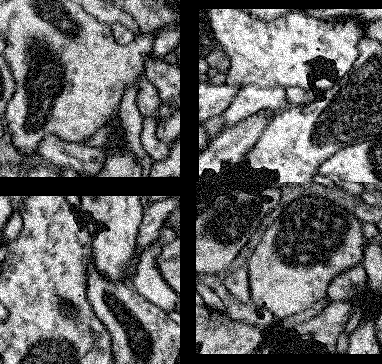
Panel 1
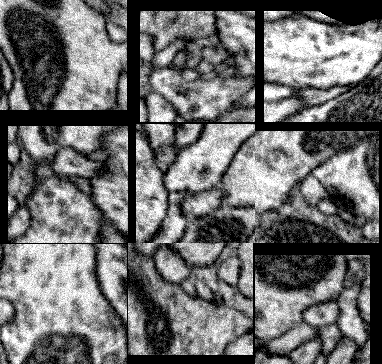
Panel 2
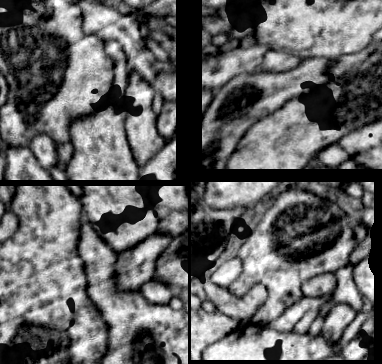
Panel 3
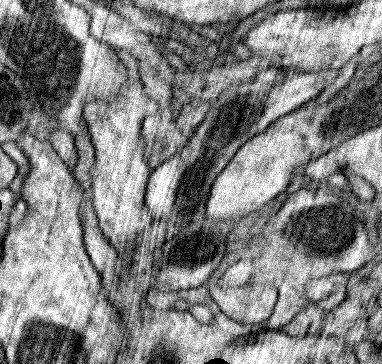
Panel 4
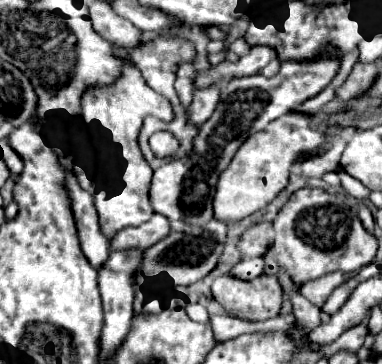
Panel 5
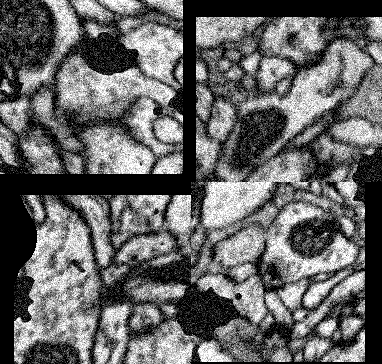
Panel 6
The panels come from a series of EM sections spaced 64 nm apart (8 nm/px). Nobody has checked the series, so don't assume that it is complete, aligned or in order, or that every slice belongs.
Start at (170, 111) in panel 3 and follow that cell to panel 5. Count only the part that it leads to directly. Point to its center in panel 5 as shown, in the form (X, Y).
(207, 99)

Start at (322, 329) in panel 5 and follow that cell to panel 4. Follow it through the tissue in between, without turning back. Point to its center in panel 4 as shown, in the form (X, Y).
(352, 311)

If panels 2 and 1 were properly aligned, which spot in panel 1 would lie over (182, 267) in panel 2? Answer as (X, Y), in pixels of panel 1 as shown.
(164, 296)

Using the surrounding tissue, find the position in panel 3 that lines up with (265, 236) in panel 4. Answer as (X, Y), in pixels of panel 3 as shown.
(261, 233)

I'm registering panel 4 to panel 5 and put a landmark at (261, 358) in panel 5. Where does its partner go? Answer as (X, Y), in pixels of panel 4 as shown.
(257, 358)

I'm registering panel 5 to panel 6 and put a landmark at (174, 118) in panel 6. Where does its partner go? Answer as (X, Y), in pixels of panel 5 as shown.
(172, 132)

